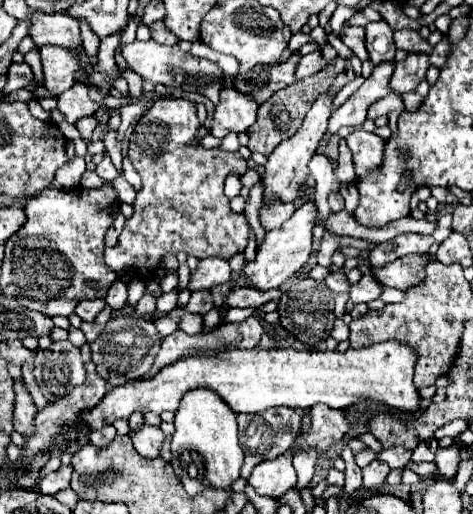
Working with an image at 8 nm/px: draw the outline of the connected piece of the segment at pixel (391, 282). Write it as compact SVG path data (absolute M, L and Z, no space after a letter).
M409 254L397 258L395 262L389 262L383 268L373 268L373 278L381 286L405 290L407 286L413 286L415 282L423 280L423 266L427 258L427 254Z

